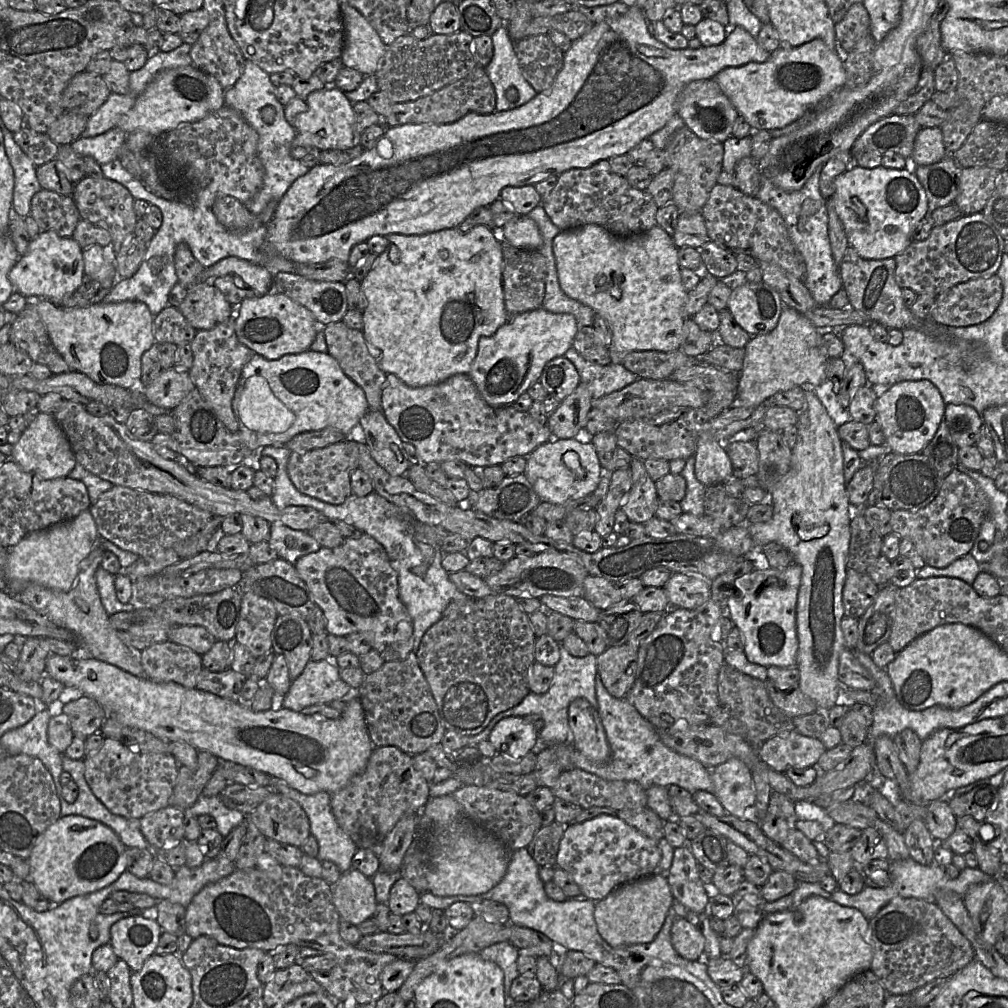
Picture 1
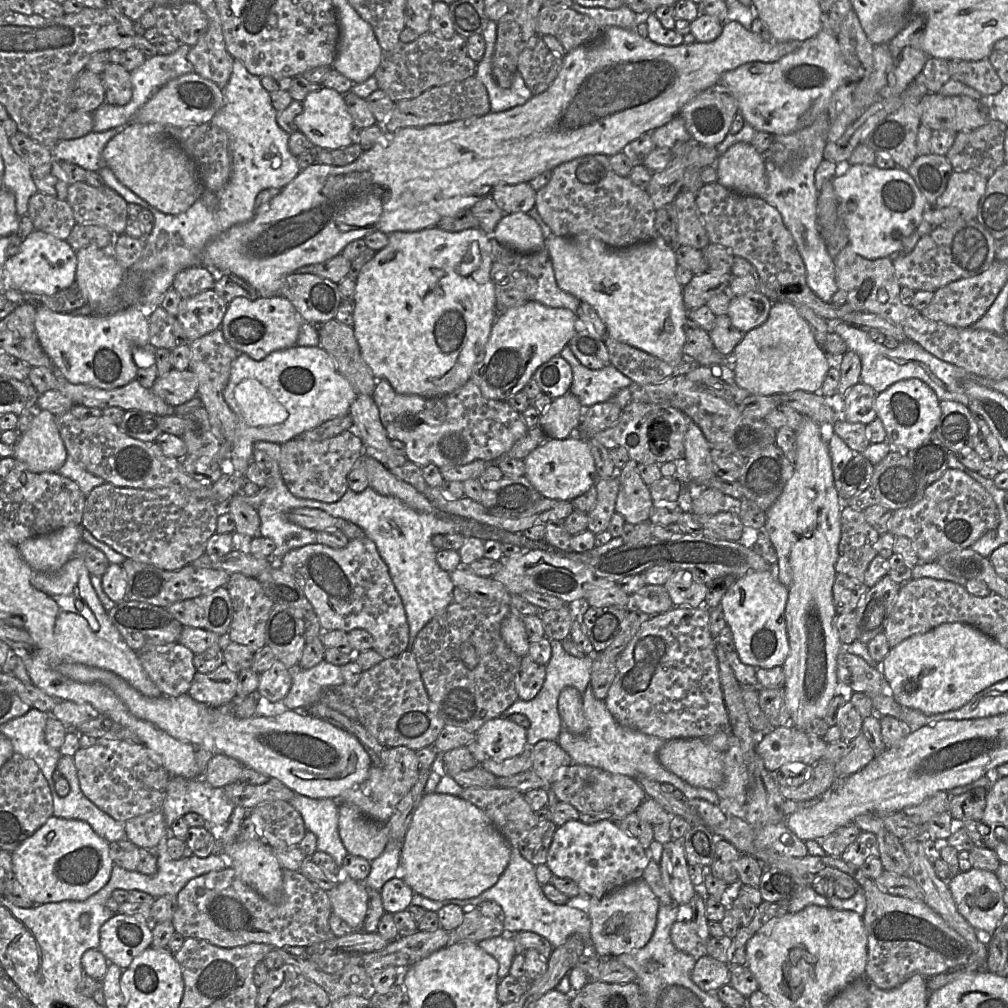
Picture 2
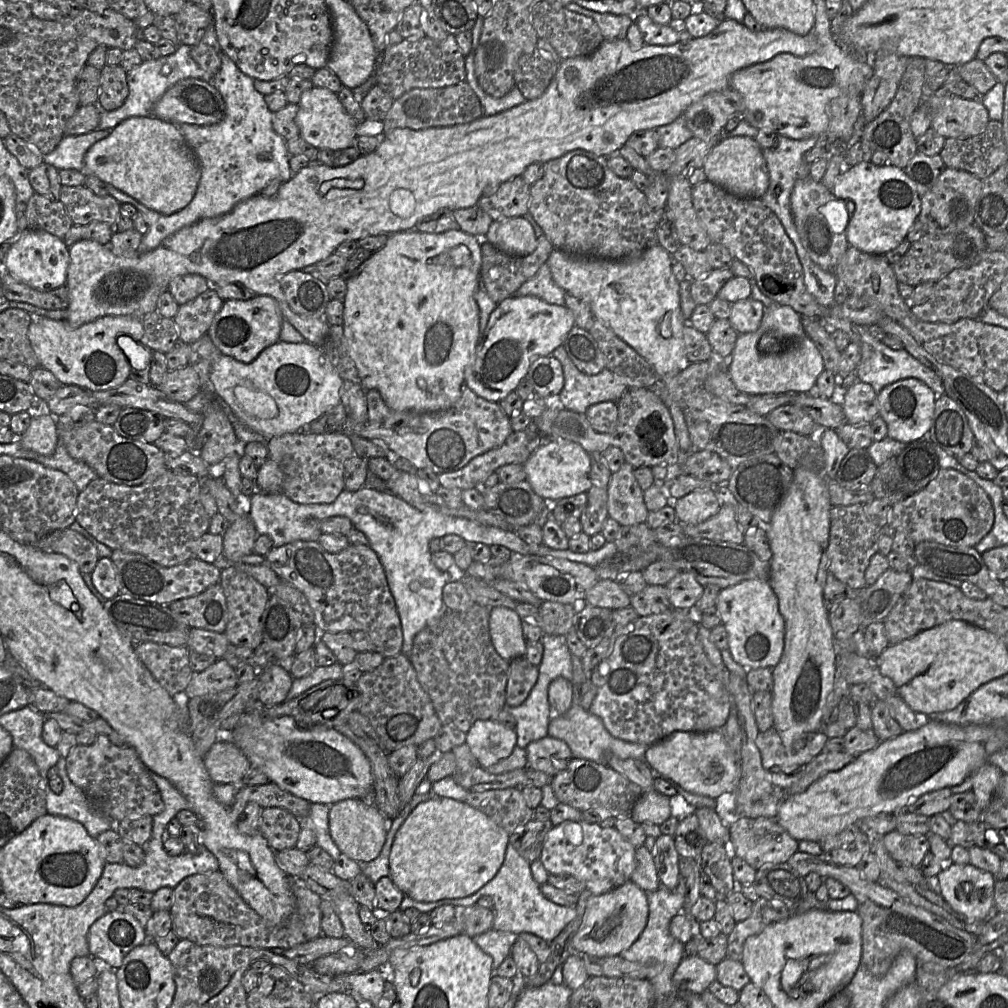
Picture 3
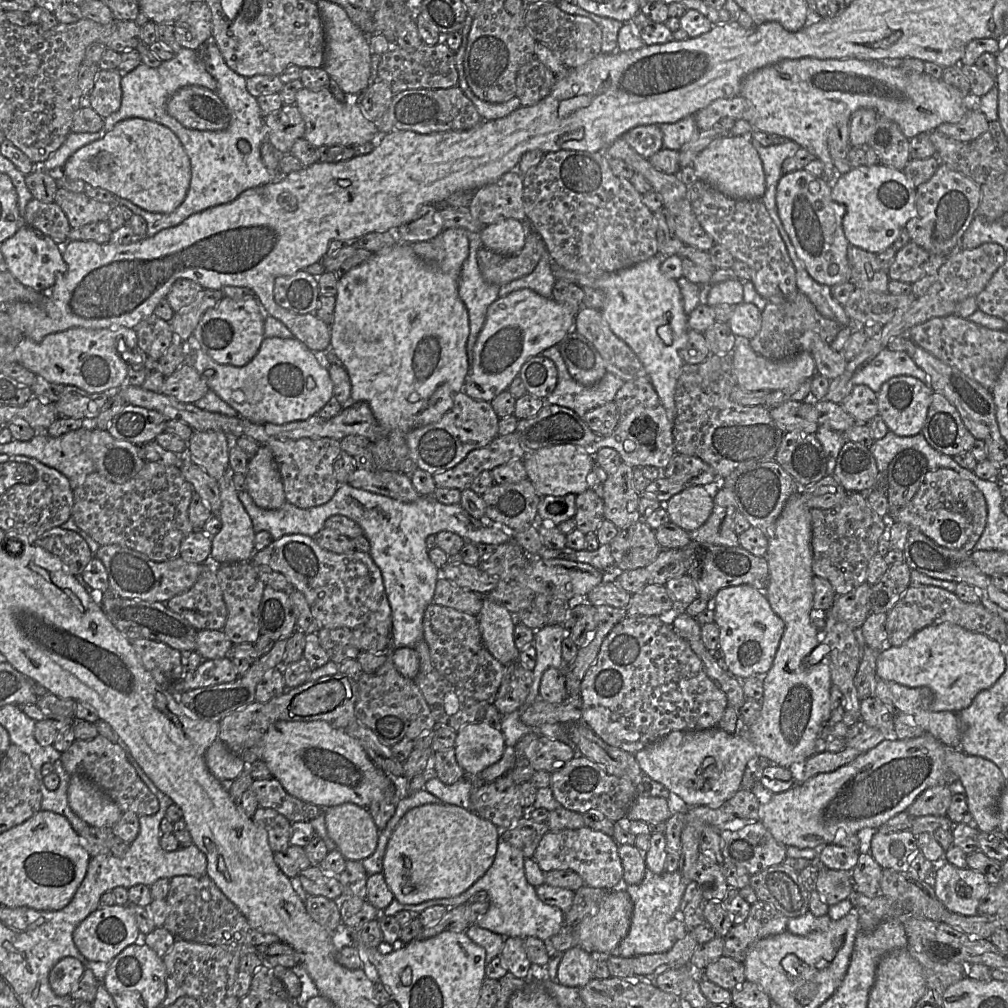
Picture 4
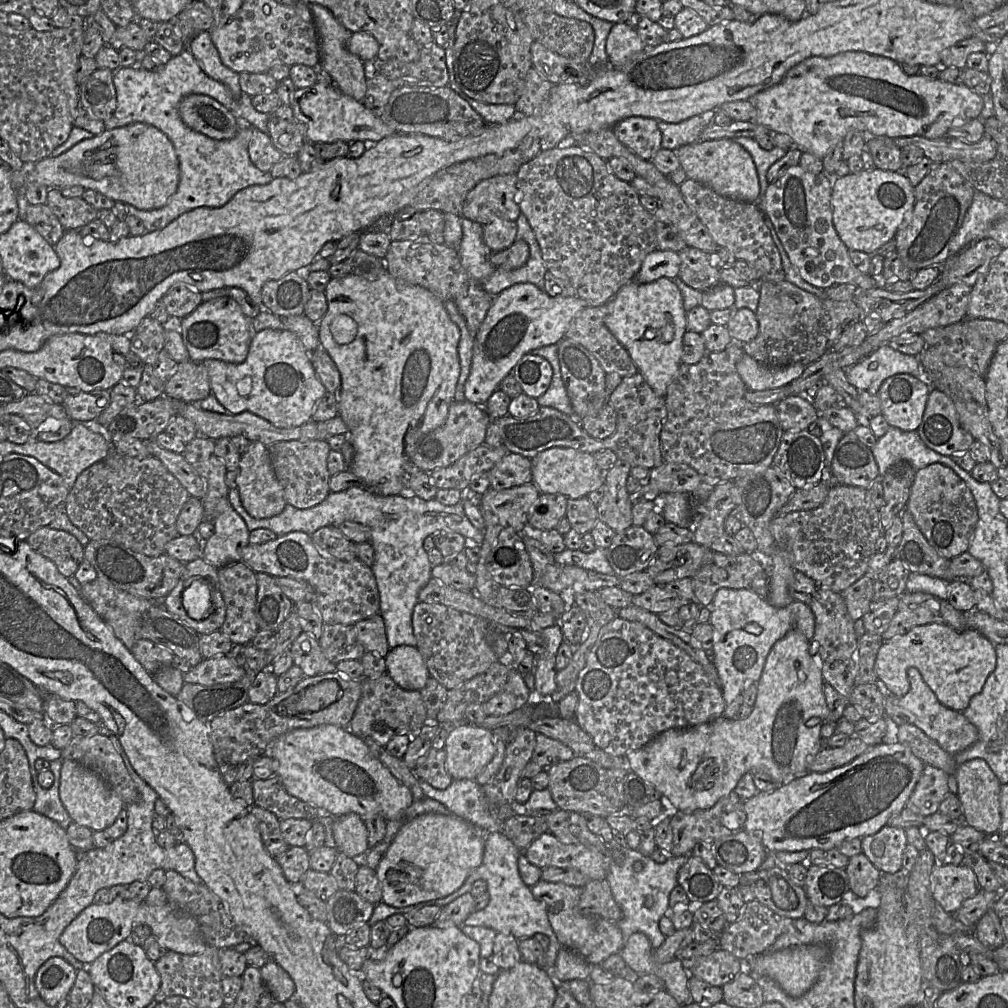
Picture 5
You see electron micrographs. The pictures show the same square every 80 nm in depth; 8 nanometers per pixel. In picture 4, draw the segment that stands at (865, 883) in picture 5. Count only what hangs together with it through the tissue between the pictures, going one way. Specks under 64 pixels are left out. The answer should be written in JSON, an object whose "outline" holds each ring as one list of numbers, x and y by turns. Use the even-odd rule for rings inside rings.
{"outline":[[861,852,851,870,853,889,868,897,879,895,882,869,869,852]]}

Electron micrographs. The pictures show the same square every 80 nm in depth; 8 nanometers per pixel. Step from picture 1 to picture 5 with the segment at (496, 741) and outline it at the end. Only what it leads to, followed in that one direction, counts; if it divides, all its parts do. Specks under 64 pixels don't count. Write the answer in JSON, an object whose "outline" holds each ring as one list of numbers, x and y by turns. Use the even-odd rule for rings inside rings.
{"outline":[[472,723,451,727,444,750,445,768,453,780,475,780,496,753,491,730]]}

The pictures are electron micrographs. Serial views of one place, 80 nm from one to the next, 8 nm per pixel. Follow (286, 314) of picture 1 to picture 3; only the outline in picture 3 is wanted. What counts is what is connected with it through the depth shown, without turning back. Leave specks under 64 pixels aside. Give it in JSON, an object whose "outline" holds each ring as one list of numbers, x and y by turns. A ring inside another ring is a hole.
{"outline":[[256,295,249,300,230,299,223,303,215,315,207,335,223,355,243,363,251,363,268,346,280,340,284,317,278,302,266,295]]}

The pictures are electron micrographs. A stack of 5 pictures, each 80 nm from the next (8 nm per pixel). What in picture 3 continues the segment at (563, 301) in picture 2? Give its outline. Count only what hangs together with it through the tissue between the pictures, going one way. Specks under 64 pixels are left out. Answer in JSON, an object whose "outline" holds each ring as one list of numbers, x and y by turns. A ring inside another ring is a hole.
{"outline":[[545,262,537,273,521,285,516,296,536,296,549,304,565,305,565,294,553,280,550,266]]}

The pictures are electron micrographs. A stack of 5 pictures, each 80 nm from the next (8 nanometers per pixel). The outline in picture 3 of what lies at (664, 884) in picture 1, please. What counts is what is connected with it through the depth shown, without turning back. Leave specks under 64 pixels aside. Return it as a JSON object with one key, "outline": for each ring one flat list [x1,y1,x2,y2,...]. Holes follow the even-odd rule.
{"outline":[[632,881,601,895,590,896,583,922,573,938,576,953,594,957,620,955,640,937,648,920,647,892]]}

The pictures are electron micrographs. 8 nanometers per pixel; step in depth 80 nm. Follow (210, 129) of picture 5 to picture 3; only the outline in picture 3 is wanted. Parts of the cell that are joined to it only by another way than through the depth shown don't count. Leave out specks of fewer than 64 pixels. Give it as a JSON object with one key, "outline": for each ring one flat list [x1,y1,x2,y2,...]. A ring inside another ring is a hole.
{"outline":[[183,79,156,102,153,117,173,124,212,125,225,115,225,102,212,82]]}

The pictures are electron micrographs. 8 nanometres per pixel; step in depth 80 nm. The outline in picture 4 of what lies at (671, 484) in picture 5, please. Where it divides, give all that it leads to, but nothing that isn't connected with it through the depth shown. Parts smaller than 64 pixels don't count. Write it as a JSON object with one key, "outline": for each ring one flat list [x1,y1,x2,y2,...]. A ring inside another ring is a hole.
{"outline":[[676,454,663,469,663,477,681,481,686,486,704,486,714,482,714,469,698,457]]}

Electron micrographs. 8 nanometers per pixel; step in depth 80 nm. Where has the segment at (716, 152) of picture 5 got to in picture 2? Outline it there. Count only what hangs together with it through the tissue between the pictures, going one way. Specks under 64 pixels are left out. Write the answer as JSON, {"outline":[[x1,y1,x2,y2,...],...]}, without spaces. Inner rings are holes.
{"outline":[[751,143,733,144,718,156,714,166,716,182,740,195,761,197,767,189,765,159]]}

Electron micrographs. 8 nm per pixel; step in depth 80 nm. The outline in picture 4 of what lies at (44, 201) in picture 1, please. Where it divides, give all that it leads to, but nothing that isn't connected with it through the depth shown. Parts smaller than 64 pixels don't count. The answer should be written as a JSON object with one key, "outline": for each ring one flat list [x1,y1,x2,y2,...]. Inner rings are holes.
{"outline":[[34,198,26,205,23,221,60,246,67,242,68,234,72,229,66,215,56,203,43,203]]}

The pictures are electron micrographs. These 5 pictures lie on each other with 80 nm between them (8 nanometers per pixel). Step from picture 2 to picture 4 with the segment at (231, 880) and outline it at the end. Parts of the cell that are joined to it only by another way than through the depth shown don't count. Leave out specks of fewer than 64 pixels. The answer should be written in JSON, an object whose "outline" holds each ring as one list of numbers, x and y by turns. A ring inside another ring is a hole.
{"outline":[[207,874,201,877,175,876,169,879,169,884,166,898,169,914,163,927,176,939,211,945,259,946,280,942,278,936,253,928]]}

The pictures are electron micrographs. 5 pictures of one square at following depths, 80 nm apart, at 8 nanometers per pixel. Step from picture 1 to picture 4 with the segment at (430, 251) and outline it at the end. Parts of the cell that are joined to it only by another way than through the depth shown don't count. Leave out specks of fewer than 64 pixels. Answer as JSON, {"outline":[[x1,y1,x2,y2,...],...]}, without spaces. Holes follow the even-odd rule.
{"outline":[[448,228,438,235,443,261,438,266,428,266,421,261,412,249,412,243,398,242,380,251,340,276,337,283,334,319,330,325,330,348,340,359,342,366,347,371,351,382,351,401,354,403,366,402,379,424,390,432,388,438,371,443,370,452,373,455,377,470,400,471,401,463,408,458,408,447,405,435,412,429,421,427,440,420,453,406,455,395,463,390,466,378,470,372,471,364,467,356,467,340,469,337,469,314,465,304,458,293,458,281,462,266,469,254,469,238,463,228]]}

